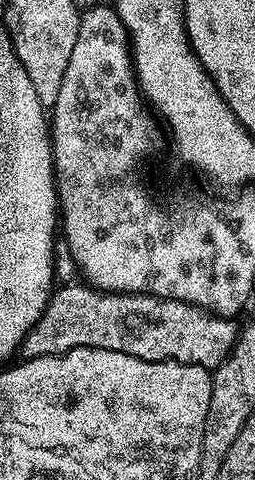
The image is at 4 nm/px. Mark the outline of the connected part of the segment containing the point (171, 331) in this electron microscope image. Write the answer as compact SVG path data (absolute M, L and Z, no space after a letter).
M58 286L50 294L44 313L39 317L39 321L35 321L35 325L21 342L19 351L25 359L65 355L71 349L94 347L95 349L111 349L115 353L127 353L143 361L156 363L176 361L212 369L219 366L229 356L229 350L237 340L239 327L238 324L233 324L236 322L232 318L212 314L203 310L202 307L196 307L178 299L160 299L157 295L121 295L118 291L99 291L96 287L80 286Z

